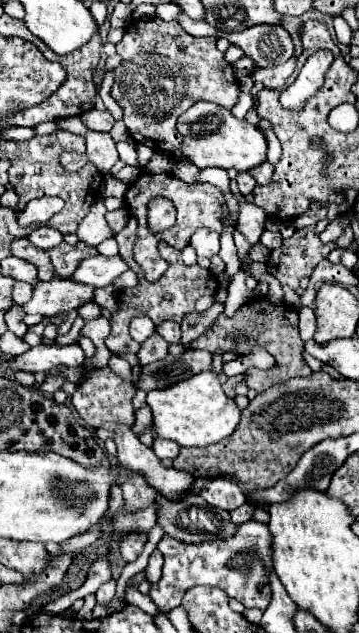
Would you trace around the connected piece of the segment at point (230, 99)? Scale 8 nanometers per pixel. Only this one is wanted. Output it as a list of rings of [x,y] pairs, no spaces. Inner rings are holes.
[[[155,17],[151,21],[129,23],[125,27],[123,39],[117,43],[117,53],[121,55],[123,61],[115,69],[115,85],[111,89],[111,95],[123,109],[123,121],[129,129],[129,135],[137,143],[143,143],[151,147],[153,151],[161,151],[179,163],[191,163],[179,149],[183,143],[183,135],[175,127],[177,117],[185,113],[197,101],[211,101],[231,111],[235,103],[239,101],[239,93],[241,93],[233,67],[225,61],[223,53],[217,51],[215,39],[213,37],[191,37],[177,21],[165,23],[163,19]]]

